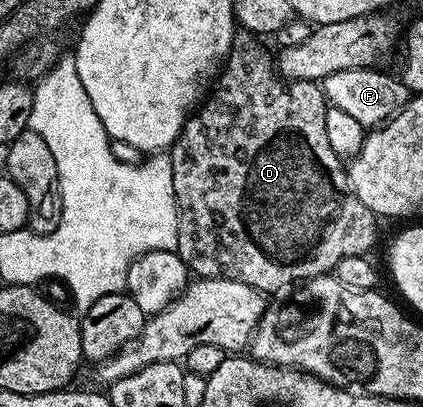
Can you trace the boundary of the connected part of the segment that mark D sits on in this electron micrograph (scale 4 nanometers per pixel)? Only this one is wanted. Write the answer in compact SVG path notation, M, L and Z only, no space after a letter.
M241 29L234 34L233 47L229 50L229 55L225 58L225 65L221 68L216 80L215 86L212 88L211 94L190 114L185 120L183 129L179 133L179 137L173 142L169 160L173 166L173 192L177 198L177 249L176 252L181 256L181 260L188 265L190 272L194 276L204 277L206 279L234 279L235 281L243 281L243 285L251 285L255 289L259 289L263 293L276 293L284 288L292 287L298 281L306 279L314 279L316 275L328 275L336 268L340 259L345 259L349 255L370 254L369 250L377 243L377 223L378 216L374 215L371 209L367 209L367 205L363 205L363 201L359 201L359 197L353 191L353 186L349 183L349 173L346 164L343 162L342 156L335 153L335 149L331 149L331 141L327 141L327 125L325 124L325 108L327 100L320 82L312 83L311 81L299 81L298 79L283 79L277 74L274 56L269 55L269 51L264 47L262 40L258 36L250 34L248 31Z

